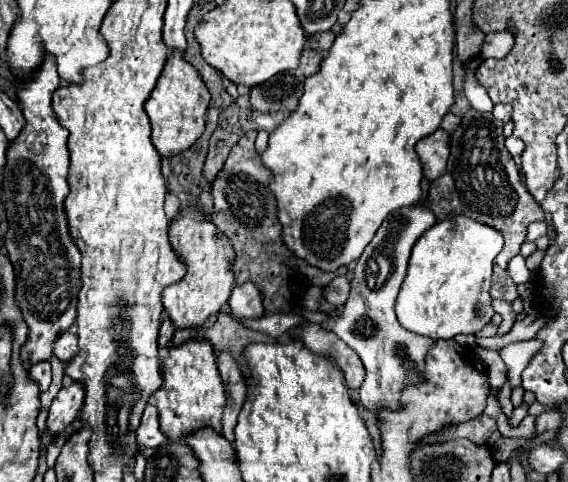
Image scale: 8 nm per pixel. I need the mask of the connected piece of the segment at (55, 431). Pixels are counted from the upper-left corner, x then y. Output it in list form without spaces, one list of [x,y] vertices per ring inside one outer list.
[[[72,383],[58,391],[46,419],[46,429],[40,435],[40,447],[46,447],[54,437],[58,437],[64,431],[66,425],[70,425],[78,417],[82,403],[84,403],[82,385]]]

